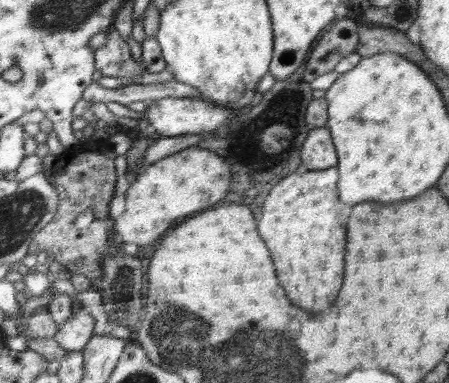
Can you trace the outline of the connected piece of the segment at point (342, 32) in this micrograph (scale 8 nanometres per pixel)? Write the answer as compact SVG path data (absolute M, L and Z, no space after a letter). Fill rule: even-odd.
M342 19L334 23L322 38L315 43L309 60L306 61L303 79L312 82L317 76L335 69L336 64L358 46L357 23L353 19Z

